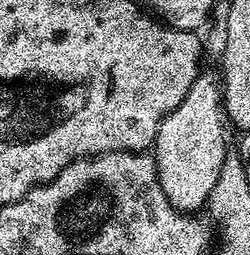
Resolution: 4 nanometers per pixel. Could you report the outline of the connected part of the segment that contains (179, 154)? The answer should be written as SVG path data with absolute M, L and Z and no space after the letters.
M208 70L201 71L186 98L182 98L182 102L178 102L174 111L160 123L154 145L162 194L166 194L179 212L196 214L207 205L210 190L214 190L214 182L218 182L218 174L222 174L222 162L226 162L230 151L228 132L230 125L224 112L221 81L217 73L215 76Z

